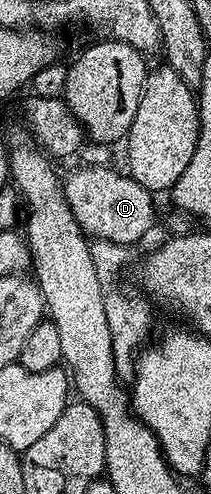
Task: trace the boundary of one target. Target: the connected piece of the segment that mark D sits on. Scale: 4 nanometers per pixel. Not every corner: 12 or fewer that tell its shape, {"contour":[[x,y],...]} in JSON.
{"contour":[[111,164],[63,178],[89,238],[135,246],[156,221],[153,194]]}

